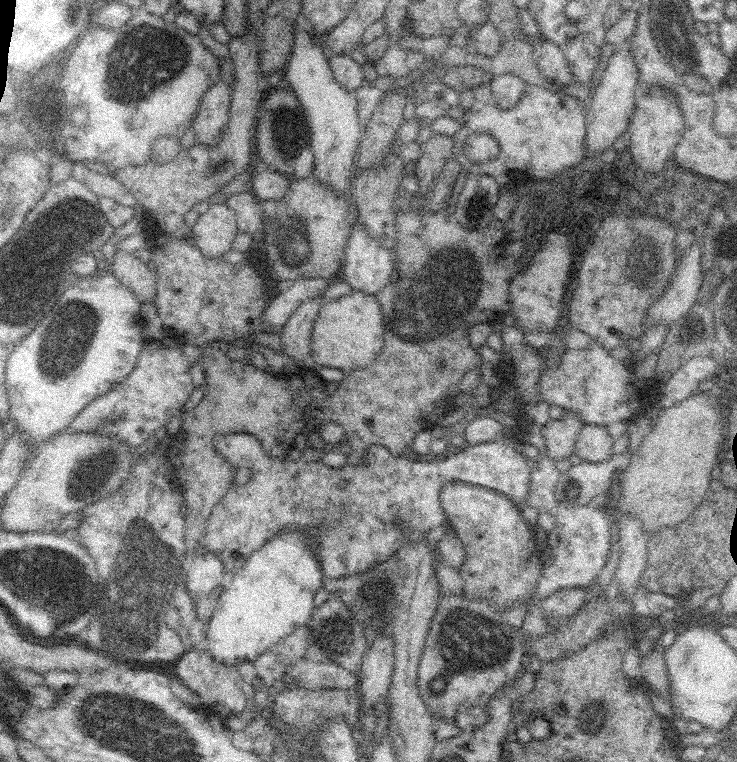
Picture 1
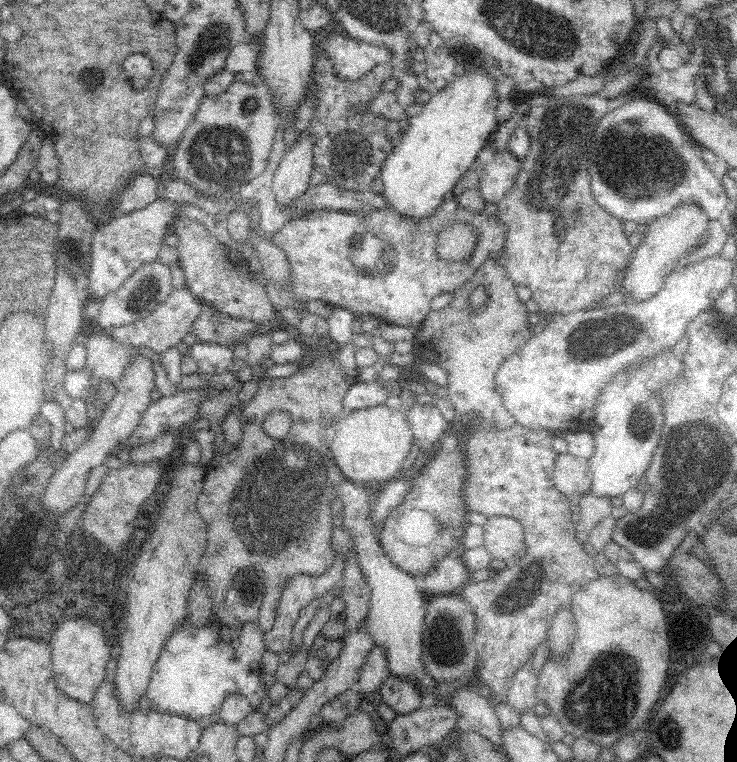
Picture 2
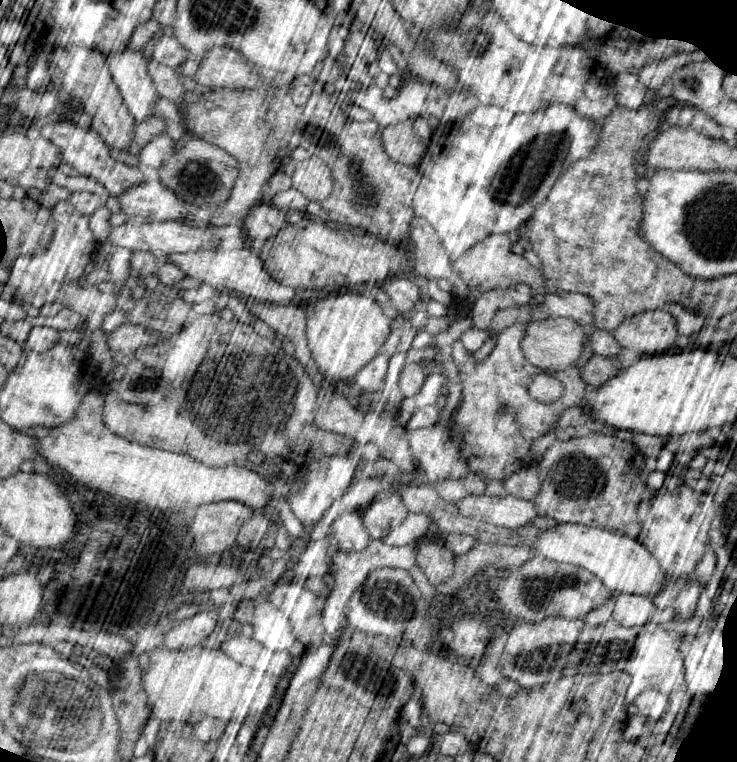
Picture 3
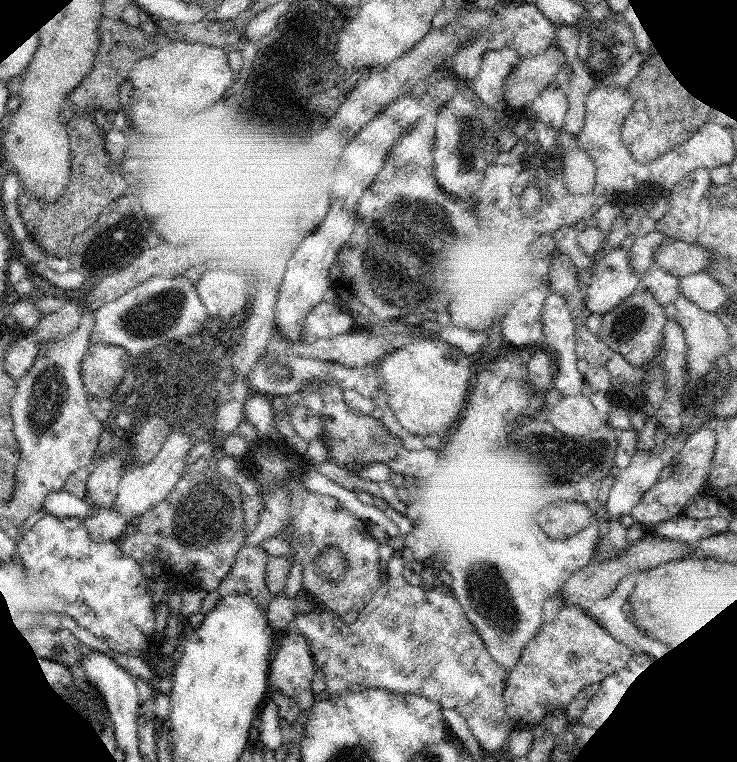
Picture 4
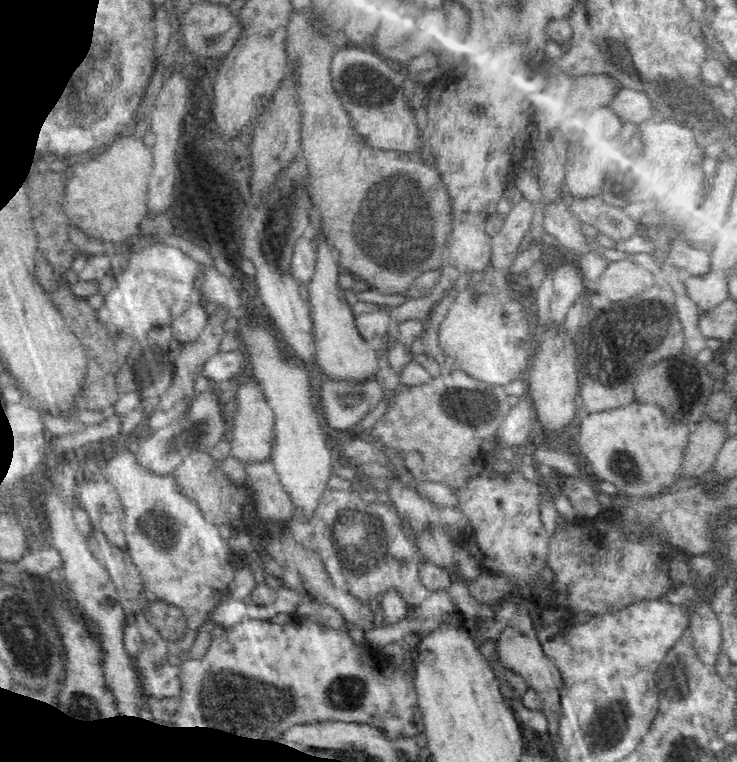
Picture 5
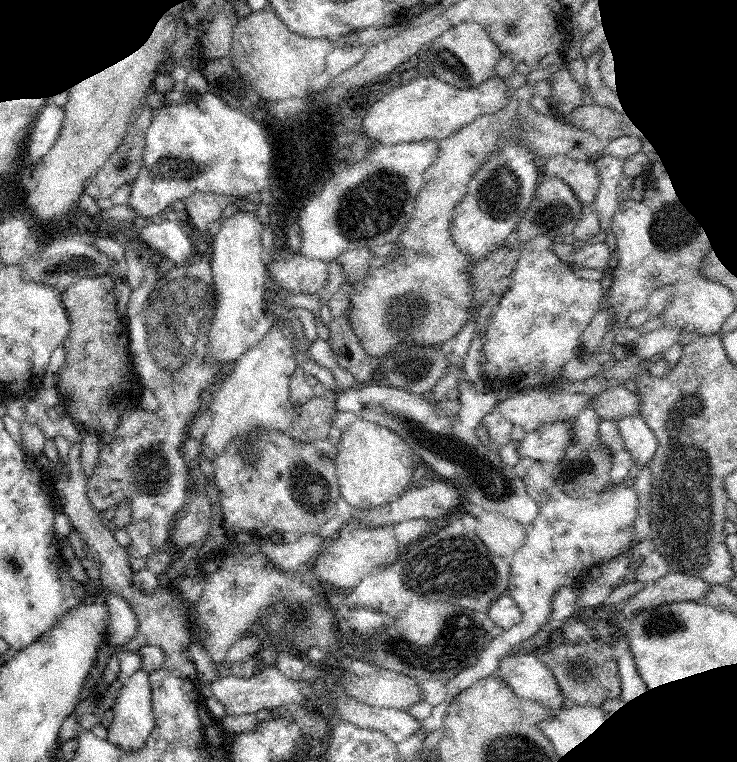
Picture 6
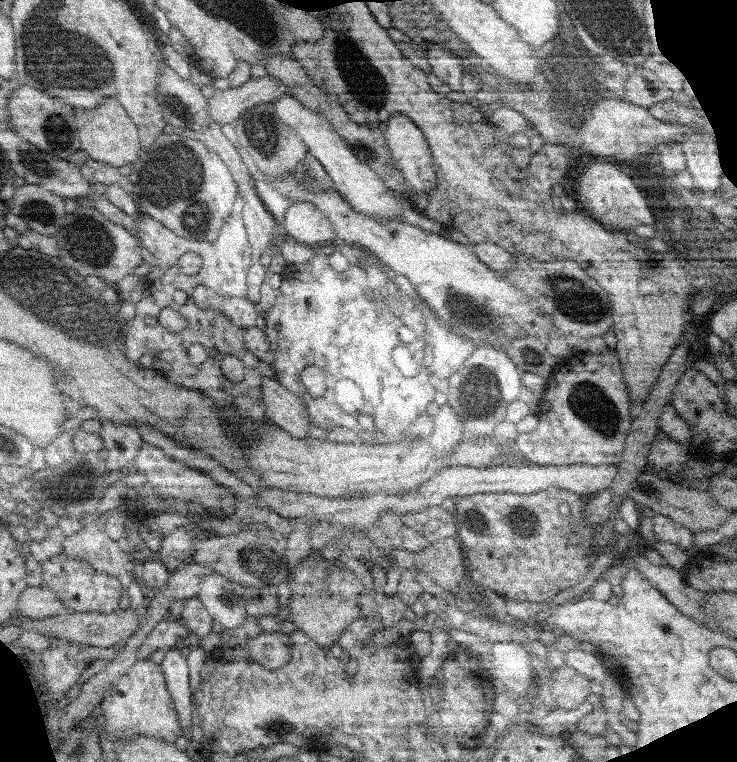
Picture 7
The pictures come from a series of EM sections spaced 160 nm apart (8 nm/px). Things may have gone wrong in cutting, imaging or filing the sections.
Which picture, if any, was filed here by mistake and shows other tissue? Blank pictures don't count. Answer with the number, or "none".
7

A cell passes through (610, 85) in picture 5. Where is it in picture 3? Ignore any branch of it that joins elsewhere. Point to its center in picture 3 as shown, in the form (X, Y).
(85, 78)

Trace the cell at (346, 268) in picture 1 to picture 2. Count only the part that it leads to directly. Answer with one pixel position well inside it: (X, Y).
(395, 617)

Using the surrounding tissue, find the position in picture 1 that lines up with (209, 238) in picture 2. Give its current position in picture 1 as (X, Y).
(484, 554)

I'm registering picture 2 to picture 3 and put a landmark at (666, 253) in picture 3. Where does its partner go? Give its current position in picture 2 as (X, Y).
(586, 186)

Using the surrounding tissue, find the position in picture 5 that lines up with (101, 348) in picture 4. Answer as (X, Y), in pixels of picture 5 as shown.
(182, 469)

